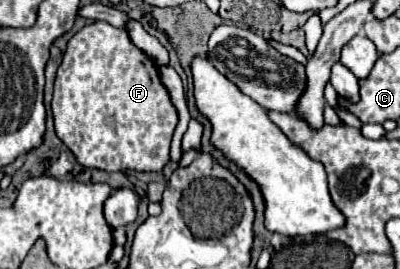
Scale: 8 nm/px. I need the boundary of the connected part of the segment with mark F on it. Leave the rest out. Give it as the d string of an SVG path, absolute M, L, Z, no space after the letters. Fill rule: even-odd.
M95 21L69 39L57 69L51 109L57 137L83 167L161 171L169 163L177 111L159 79L157 65L131 43L125 29Z

